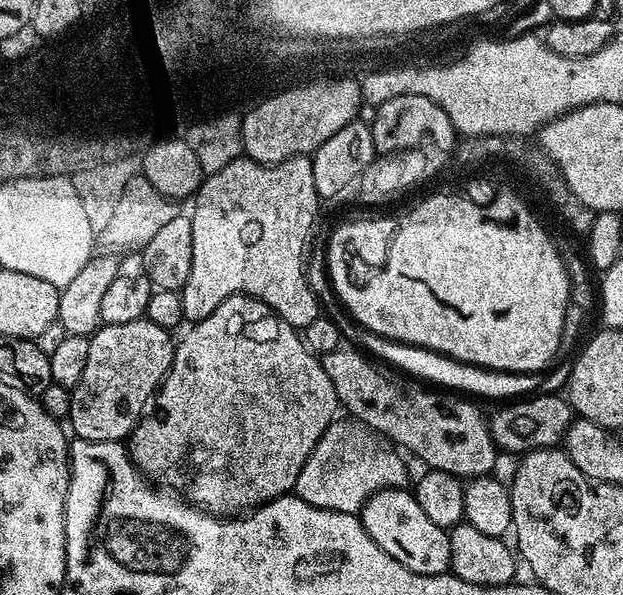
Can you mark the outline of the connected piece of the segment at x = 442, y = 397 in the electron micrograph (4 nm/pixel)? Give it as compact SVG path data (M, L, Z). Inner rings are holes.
M341 347L333 353L323 354L322 360L326 375L330 375L330 379L334 383L337 402L343 408L345 405L353 413L349 414L359 424L371 429L381 438L387 439L393 446L399 447L401 450L409 449L418 460L425 461L425 466L428 469L453 473L455 477L461 479L487 477L495 470L492 468L496 465L498 450L492 438L489 422L471 405L471 400L460 395L449 395L444 391L431 393L431 388L425 387L415 380L405 379L403 376L389 371L383 364L369 359L363 352L360 354L355 351L356 349L352 347Z

